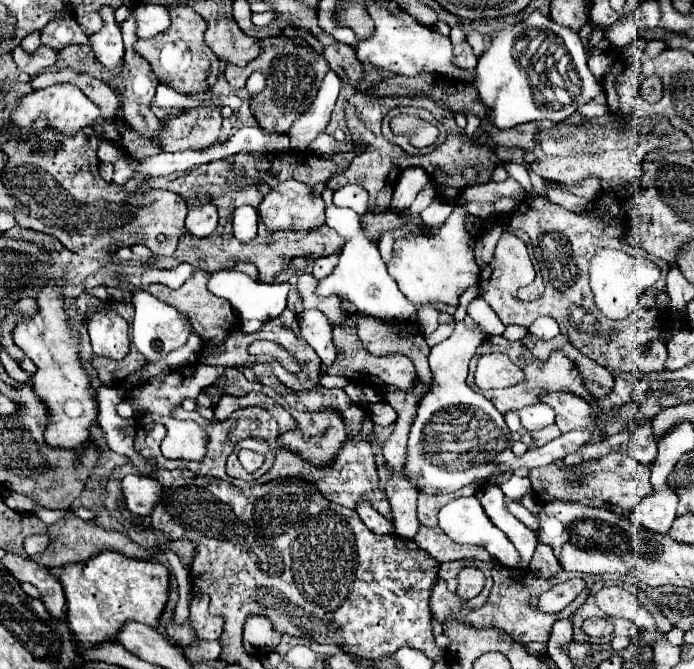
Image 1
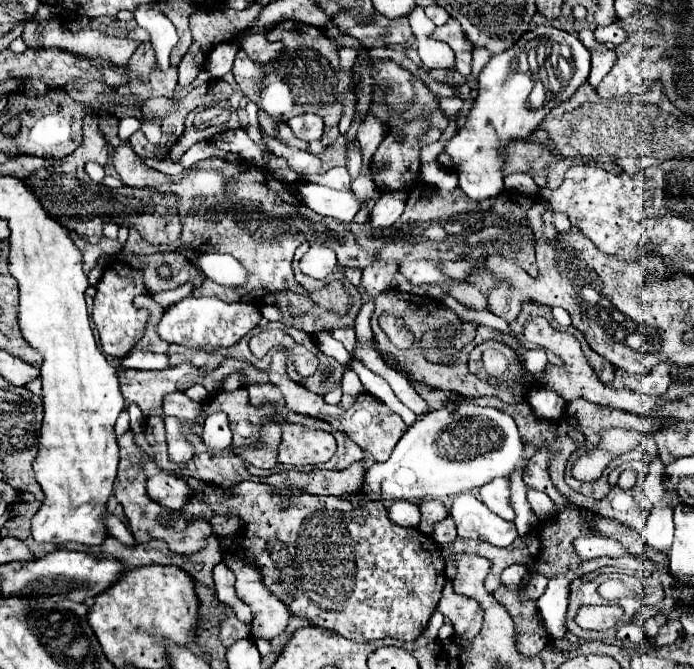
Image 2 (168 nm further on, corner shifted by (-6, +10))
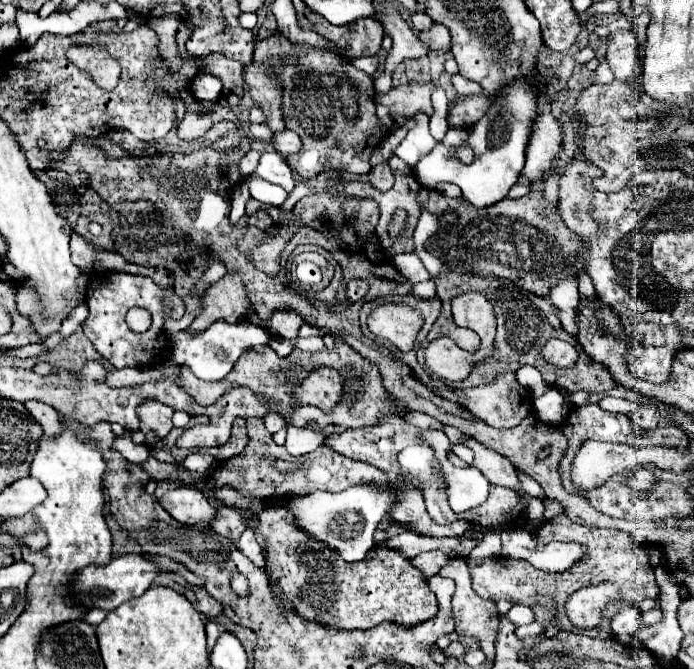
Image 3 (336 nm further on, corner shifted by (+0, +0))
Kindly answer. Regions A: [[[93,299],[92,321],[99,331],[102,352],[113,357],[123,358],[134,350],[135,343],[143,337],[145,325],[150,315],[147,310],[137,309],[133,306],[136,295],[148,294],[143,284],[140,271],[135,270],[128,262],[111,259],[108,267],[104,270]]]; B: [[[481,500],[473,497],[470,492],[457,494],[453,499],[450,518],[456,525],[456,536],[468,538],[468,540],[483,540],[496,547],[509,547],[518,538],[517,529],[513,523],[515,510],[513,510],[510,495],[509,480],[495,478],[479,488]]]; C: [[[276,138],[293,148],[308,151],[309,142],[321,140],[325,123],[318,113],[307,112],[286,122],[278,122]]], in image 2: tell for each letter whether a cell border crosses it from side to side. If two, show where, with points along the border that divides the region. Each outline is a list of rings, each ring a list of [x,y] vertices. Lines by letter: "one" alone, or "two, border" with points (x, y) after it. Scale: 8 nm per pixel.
A: one
B: two, border (480, 500), (502, 518), (512, 522)
C: two, border (286, 121), (286, 124), (296, 136), (308, 142)

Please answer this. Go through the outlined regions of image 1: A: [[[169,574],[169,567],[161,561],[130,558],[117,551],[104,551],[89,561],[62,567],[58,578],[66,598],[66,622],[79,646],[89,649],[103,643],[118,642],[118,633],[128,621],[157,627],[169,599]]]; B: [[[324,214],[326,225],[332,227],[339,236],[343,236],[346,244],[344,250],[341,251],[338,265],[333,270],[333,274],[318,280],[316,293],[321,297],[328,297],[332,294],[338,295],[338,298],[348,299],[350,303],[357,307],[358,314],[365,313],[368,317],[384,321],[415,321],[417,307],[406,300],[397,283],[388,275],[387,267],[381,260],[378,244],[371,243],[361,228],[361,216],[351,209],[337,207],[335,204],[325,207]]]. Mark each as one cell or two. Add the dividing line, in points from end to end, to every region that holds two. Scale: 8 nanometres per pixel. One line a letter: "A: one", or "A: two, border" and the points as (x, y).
A: one
B: one

